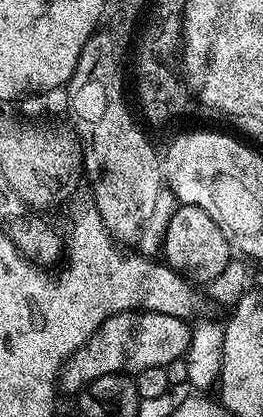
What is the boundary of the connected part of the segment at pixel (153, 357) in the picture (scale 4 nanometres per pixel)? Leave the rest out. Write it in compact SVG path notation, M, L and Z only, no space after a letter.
M119 313L98 331L82 348L74 351L74 355L60 370L59 388L69 395L75 395L86 383L94 379L102 379L102 375L122 373L135 375L146 367L167 367L171 361L178 361L188 352L190 325L183 317L162 315L161 313Z

